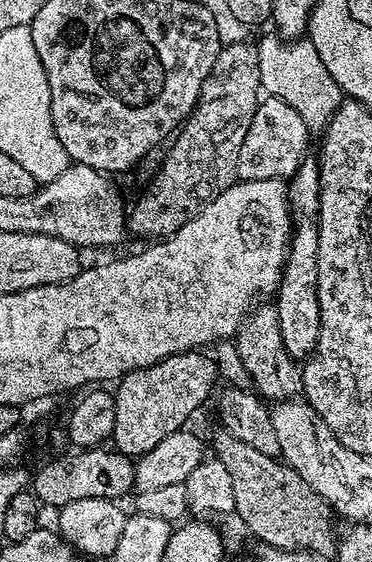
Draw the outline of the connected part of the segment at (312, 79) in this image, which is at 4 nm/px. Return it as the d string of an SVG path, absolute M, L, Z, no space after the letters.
M271 33L258 41L256 46L260 61L262 91L271 99L288 101L288 105L292 105L292 109L296 109L296 113L304 117L307 127L325 128L344 102L344 96L340 85L336 85L332 73L324 69L324 61L320 61L320 53L316 51L309 38L287 41Z

